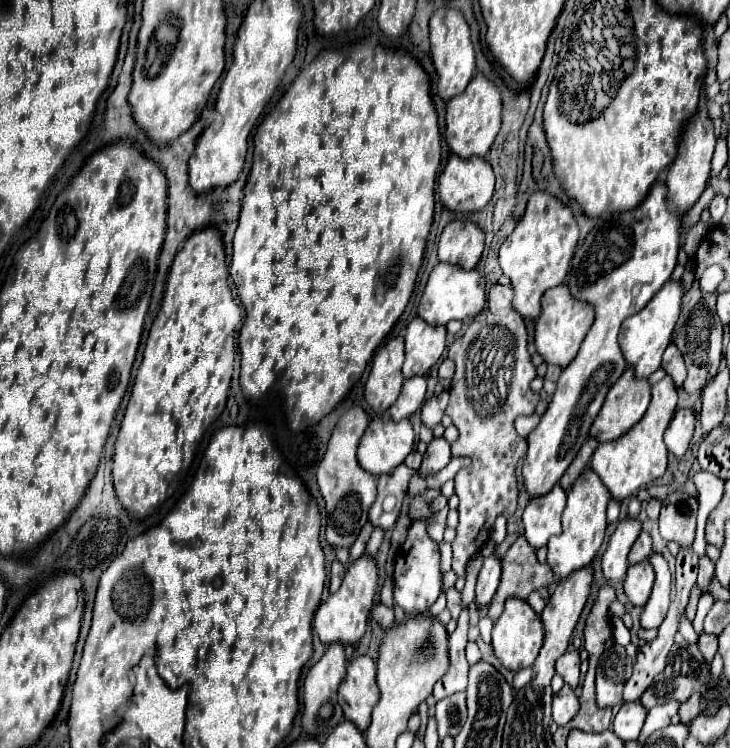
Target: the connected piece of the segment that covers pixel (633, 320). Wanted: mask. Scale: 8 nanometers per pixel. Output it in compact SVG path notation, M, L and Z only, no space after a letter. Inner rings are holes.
M667 282L663 288L653 296L653 300L635 316L629 316L619 332L619 344L625 354L625 360L629 366L635 368L637 376L649 376L653 374L659 364L665 348L671 344L673 328L677 324L677 316L681 314L681 300L685 296L685 290L681 282Z

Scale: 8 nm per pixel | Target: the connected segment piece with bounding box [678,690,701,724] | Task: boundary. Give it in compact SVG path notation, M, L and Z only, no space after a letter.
M695 690L689 700L682 704L678 715L681 719L681 723L688 724L687 721L690 719L694 719L697 715L699 715L701 712L701 703L700 703L700 696L699 696L699 690Z

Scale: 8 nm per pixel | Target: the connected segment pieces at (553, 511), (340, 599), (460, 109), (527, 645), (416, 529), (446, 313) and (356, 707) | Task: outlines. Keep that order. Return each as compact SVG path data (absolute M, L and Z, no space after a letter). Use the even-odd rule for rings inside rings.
M559 484L543 496L529 500L523 512L525 538L533 548L547 546L549 538L561 534L561 512L565 508L565 492Z
M363 554L361 560L355 560L349 566L339 592L331 594L315 612L313 630L321 638L323 644L333 644L333 642L353 644L365 634L367 616L369 616L369 612L371 612L371 608L375 604L377 578L379 578L377 576L377 564L375 564L375 558L369 556L369 554Z
M481 72L473 76L469 82L469 88L461 96L453 96L447 104L447 130L445 130L445 140L449 148L463 158L471 156L485 156L501 128L501 92L499 88Z
M509 598L505 602L503 614L493 626L493 642L491 642L495 656L501 660L501 664L513 672L521 668L529 668L535 662L543 640L545 640L545 628L541 624L539 614L535 614L535 610L525 600Z
M415 520L409 528L407 540L399 548L395 560L395 604L399 604L407 614L425 612L437 600L441 592L441 572L439 572L439 546L427 534L427 522Z
M437 264L433 272L429 274L427 286L423 290L423 298L419 302L419 318L423 318L427 324L437 326L437 324L447 324L451 320L467 320L475 318L483 312L485 308L485 276L473 268L473 270L463 270L451 264Z
M359 656L347 666L345 680L339 688L339 704L343 706L343 714L361 732L365 732L377 700L379 690L375 684L375 662L371 656Z

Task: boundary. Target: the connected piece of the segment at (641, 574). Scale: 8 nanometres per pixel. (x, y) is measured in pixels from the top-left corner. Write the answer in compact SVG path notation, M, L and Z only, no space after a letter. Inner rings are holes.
M649 560L629 566L627 578L625 578L625 594L633 606L645 606L651 594L655 582L655 572L649 564Z

